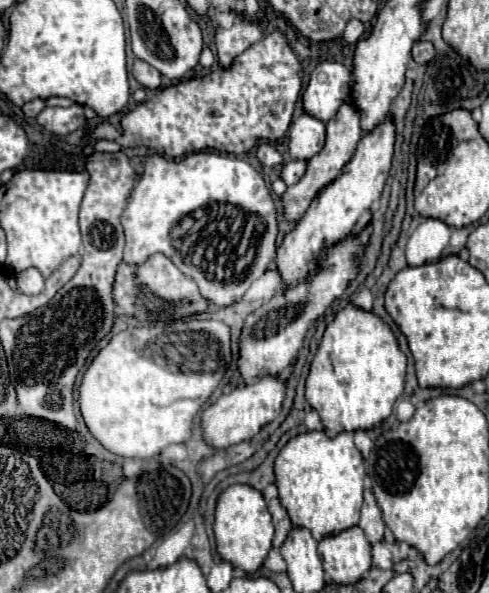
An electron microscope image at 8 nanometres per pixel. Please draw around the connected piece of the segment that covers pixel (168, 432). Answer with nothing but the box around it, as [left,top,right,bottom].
[79,321,233,459]

